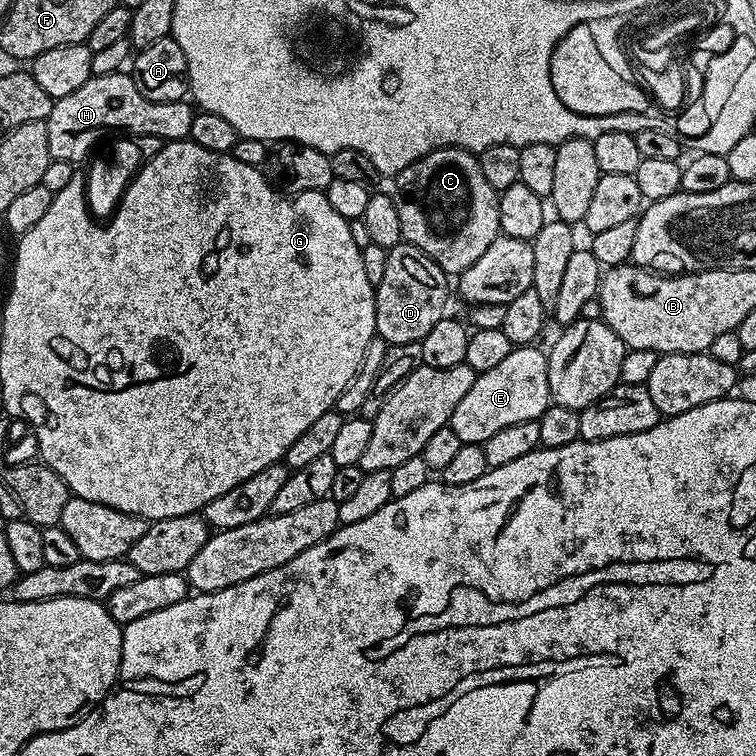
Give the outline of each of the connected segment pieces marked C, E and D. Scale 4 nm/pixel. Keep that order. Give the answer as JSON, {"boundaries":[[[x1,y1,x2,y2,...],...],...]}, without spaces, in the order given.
{"boundaries":[[[463,148,431,151,400,171,394,184,403,239,425,253,448,276,466,271,500,234,499,193,484,177,475,153]],[[534,344,528,345,532,346,515,347,496,367,477,375,474,382,476,388,476,444,487,443,488,439,510,426,516,424,522,426,531,420,541,419,541,415,551,407,548,386,548,355,543,349,534,347]],[[380,280,375,287,375,328,383,343,404,344,421,341,445,313,448,280]]]}

